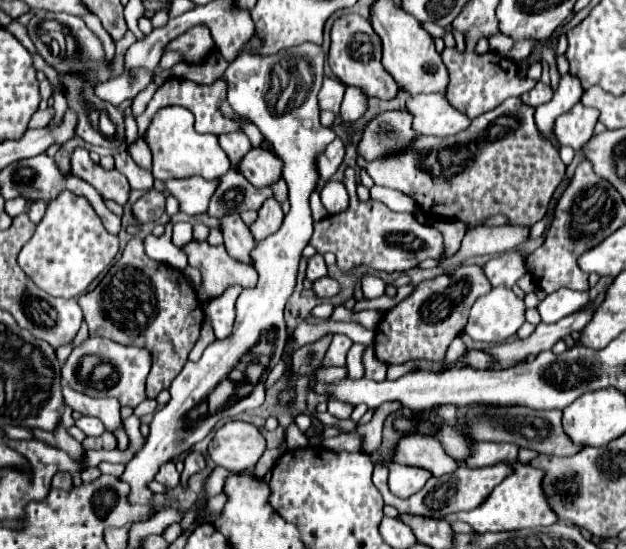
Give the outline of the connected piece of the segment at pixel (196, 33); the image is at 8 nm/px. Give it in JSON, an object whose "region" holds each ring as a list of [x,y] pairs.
{"region":[[[192,27],[180,37],[172,39],[164,51],[178,51],[188,63],[196,63],[202,61],[210,49],[214,49],[214,41],[210,37],[208,27]]]}

